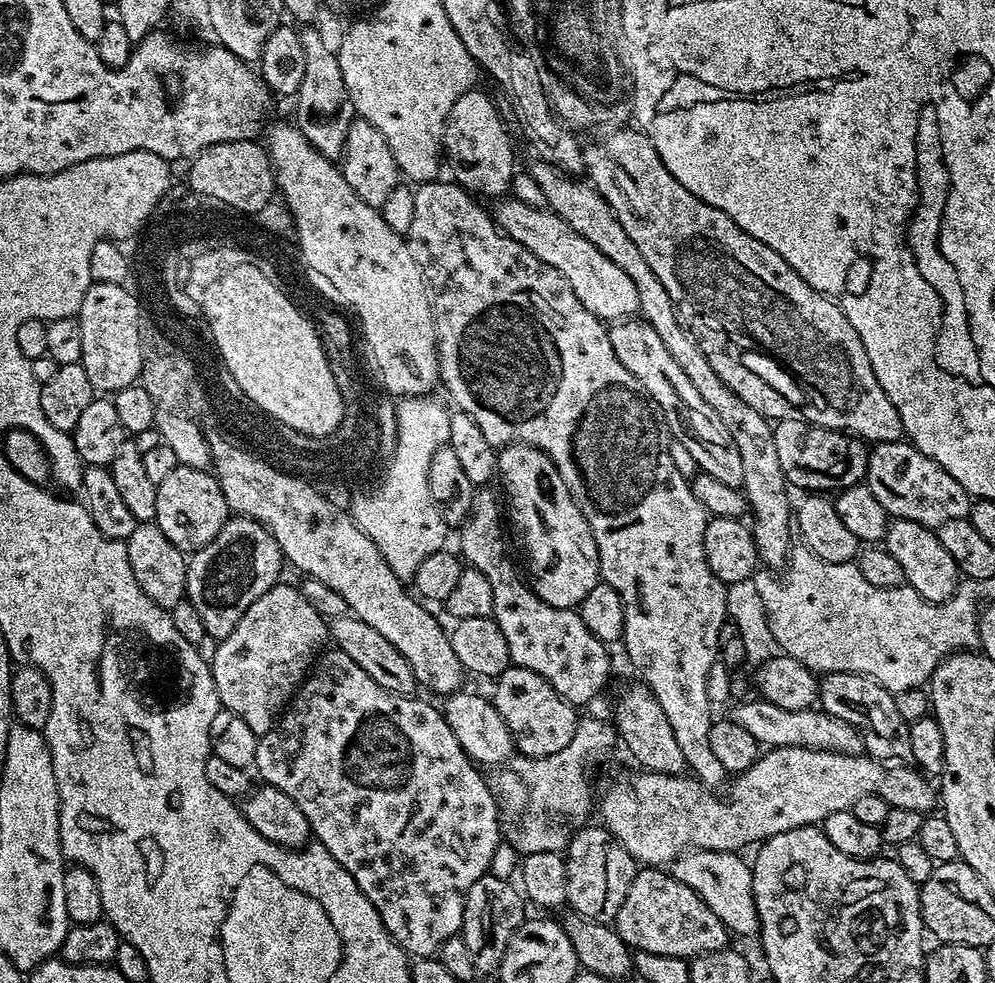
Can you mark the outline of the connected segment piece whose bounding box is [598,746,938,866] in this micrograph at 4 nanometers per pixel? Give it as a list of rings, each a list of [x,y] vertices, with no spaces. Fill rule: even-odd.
[[[786,746],[785,748],[768,748],[746,771],[739,773],[731,781],[732,793],[728,800],[708,788],[700,780],[688,774],[663,776],[657,772],[635,770],[616,776],[608,784],[604,797],[599,797],[598,812],[603,827],[612,833],[627,852],[644,866],[668,866],[685,850],[710,850],[711,852],[735,852],[747,844],[759,845],[769,840],[774,834],[786,830],[823,825],[830,814],[838,814],[852,809],[858,798],[866,794],[878,794],[886,798],[889,808],[918,810],[928,814],[937,807],[938,792],[933,781],[925,773],[912,766],[889,766],[883,760],[874,760],[867,754],[851,756],[841,752],[831,752],[821,748],[803,748]]]

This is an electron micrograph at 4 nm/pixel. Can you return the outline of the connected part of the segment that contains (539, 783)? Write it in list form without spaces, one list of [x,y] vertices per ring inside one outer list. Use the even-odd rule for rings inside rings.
[[[584,714],[579,717],[574,738],[570,746],[549,756],[517,755],[511,761],[511,771],[524,784],[527,803],[519,817],[520,825],[513,830],[510,842],[521,857],[547,852],[563,853],[568,847],[569,830],[589,823],[588,811],[593,811],[594,796],[588,793],[588,776],[584,773],[584,760],[596,760],[604,756],[612,747],[617,747],[618,737],[615,723],[599,720]],[[565,824],[568,829],[563,828]]]

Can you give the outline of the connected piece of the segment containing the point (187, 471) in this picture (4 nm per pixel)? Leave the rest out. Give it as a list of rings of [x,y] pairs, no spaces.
[[[178,465],[160,484],[156,485],[158,494],[158,510],[156,511],[155,523],[178,546],[185,554],[197,552],[202,546],[206,546],[222,530],[222,526],[230,519],[228,503],[220,489],[220,482],[211,471],[203,468],[191,468],[190,466]]]

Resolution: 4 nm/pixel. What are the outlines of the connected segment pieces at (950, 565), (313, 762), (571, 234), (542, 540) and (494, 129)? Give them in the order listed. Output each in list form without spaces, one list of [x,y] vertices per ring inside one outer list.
[[[893,519],[884,535],[882,547],[902,565],[905,585],[918,590],[922,598],[941,604],[956,595],[961,587],[961,570],[954,558],[950,558],[948,551],[943,548],[942,542],[938,542],[933,529],[918,522]]]
[[[339,650],[325,651],[315,661],[314,667],[304,678],[304,683],[296,690],[287,708],[277,719],[276,724],[266,735],[256,741],[255,771],[260,771],[260,780],[265,784],[282,790],[289,798],[294,798],[298,810],[306,814],[306,822],[310,822],[312,836],[344,867],[358,882],[358,890],[370,898],[370,902],[378,910],[378,918],[382,918],[382,926],[398,942],[398,946],[408,953],[409,957],[435,957],[440,948],[452,936],[461,935],[460,927],[464,921],[466,894],[478,878],[489,875],[494,850],[502,842],[500,836],[500,812],[498,801],[490,787],[489,781],[479,767],[462,750],[458,738],[454,738],[454,730],[446,722],[443,711],[424,700],[416,700],[415,695],[399,696],[374,682],[350,654]]]
[[[504,198],[494,208],[494,219],[501,232],[506,233],[514,242],[526,246],[534,258],[538,258],[546,266],[554,266],[566,282],[570,282],[570,290],[578,294],[578,302],[590,310],[599,320],[605,322],[619,322],[635,317],[640,311],[638,306],[638,290],[634,290],[634,282],[626,278],[623,270],[618,270],[602,250],[590,246],[574,226],[562,222],[548,208],[534,210],[534,206],[526,206],[526,202],[518,202],[511,198]]]
[[[509,444],[508,447],[499,449],[496,457],[496,474],[498,484],[504,487],[503,499],[506,501],[507,519],[508,516],[512,519],[512,524],[524,543],[523,567],[526,569],[528,583],[532,585],[538,598],[542,598],[542,602],[555,608],[576,608],[600,580],[600,563],[592,528],[586,522],[582,510],[574,502],[570,490],[566,490],[562,474],[558,474],[554,462],[547,454],[529,444]]]
[[[479,90],[467,92],[456,99],[454,106],[450,106],[442,152],[447,163],[448,160],[452,163],[451,179],[477,197],[500,198],[511,189],[512,173],[517,167],[512,140],[504,129],[504,120],[495,102],[486,93]]]

